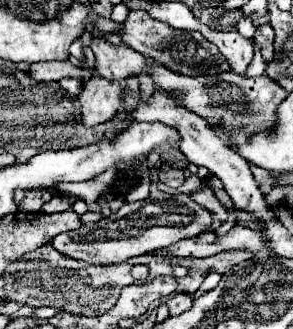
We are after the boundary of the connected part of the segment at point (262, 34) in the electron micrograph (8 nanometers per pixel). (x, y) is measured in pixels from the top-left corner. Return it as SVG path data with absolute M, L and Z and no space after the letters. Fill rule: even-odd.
M269 23L259 25L257 31L255 31L253 41L259 45L265 61L269 61L273 57L273 37L275 37L275 33L273 33L273 27Z

